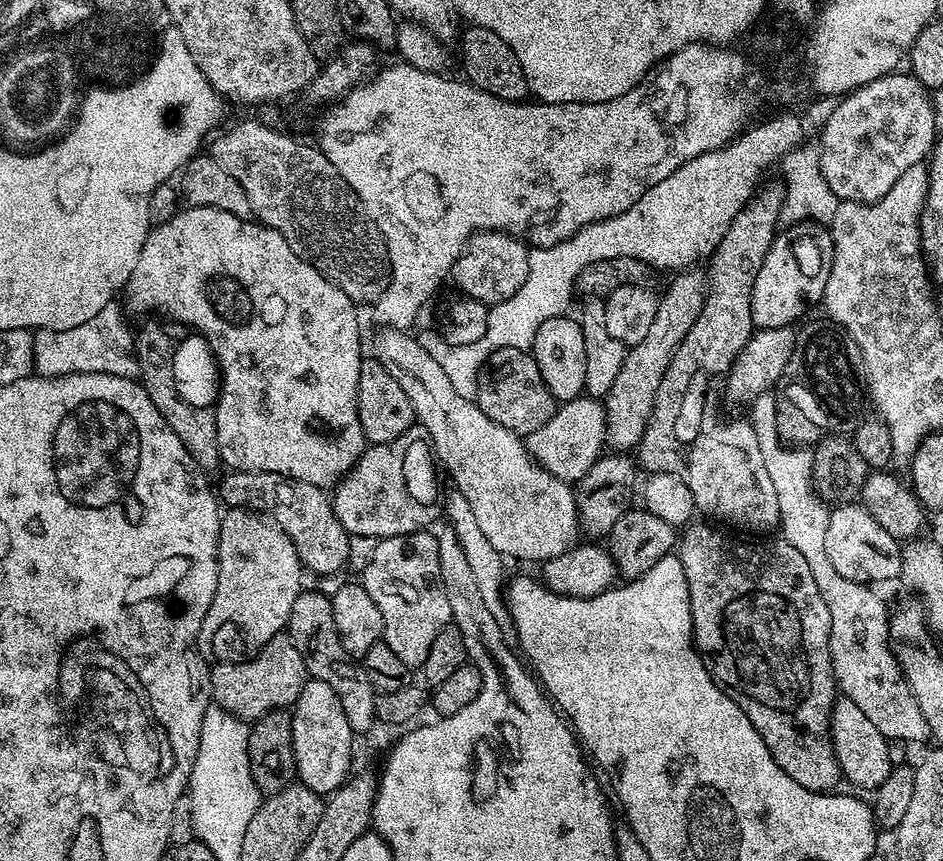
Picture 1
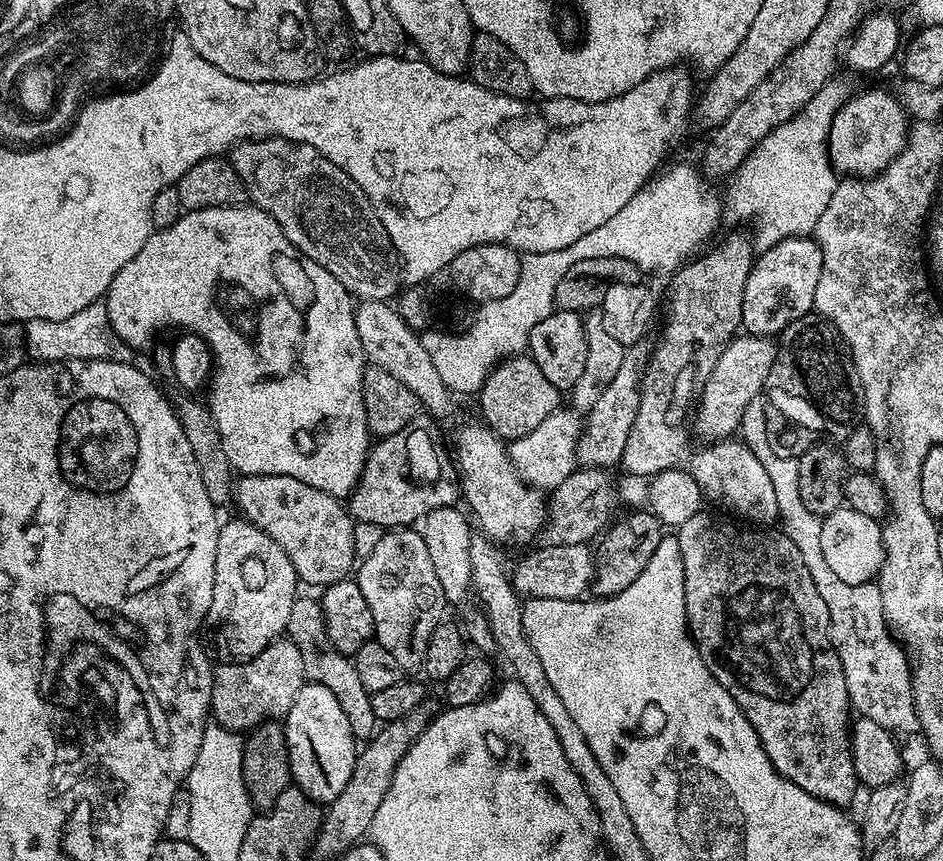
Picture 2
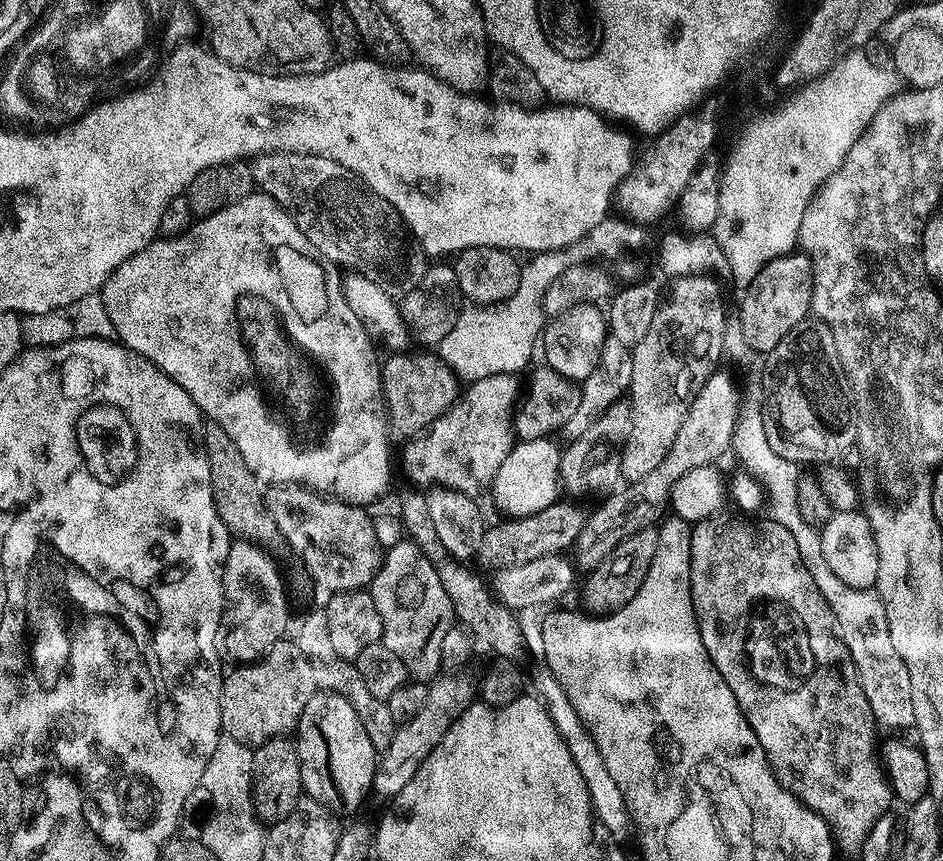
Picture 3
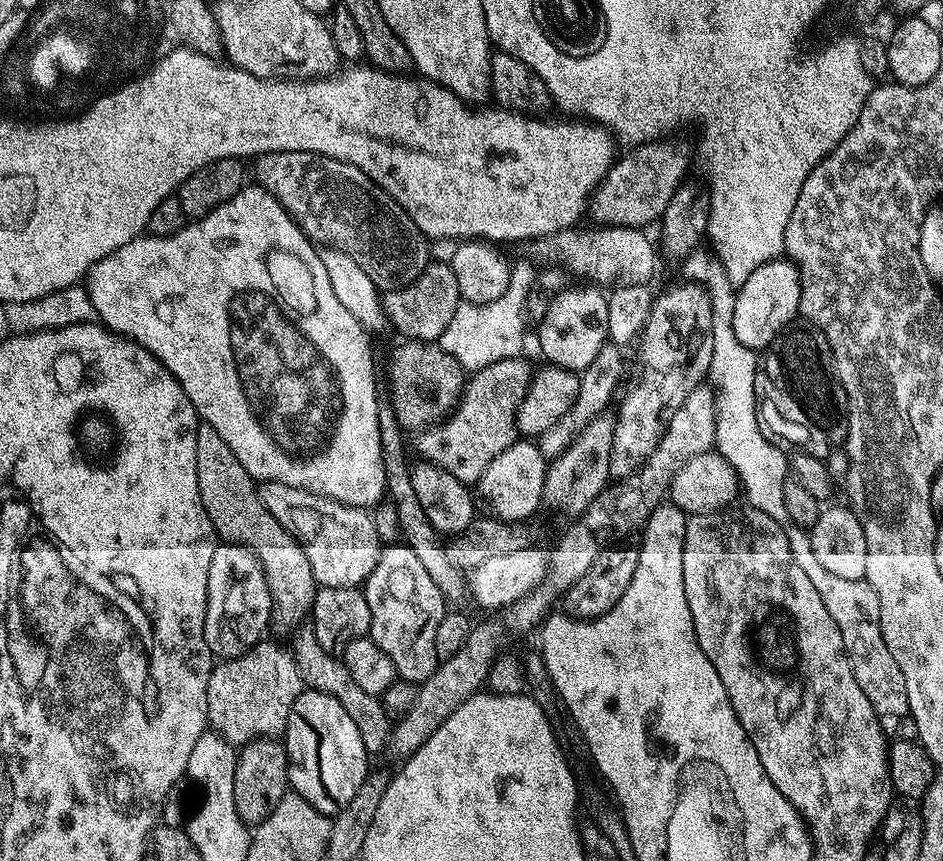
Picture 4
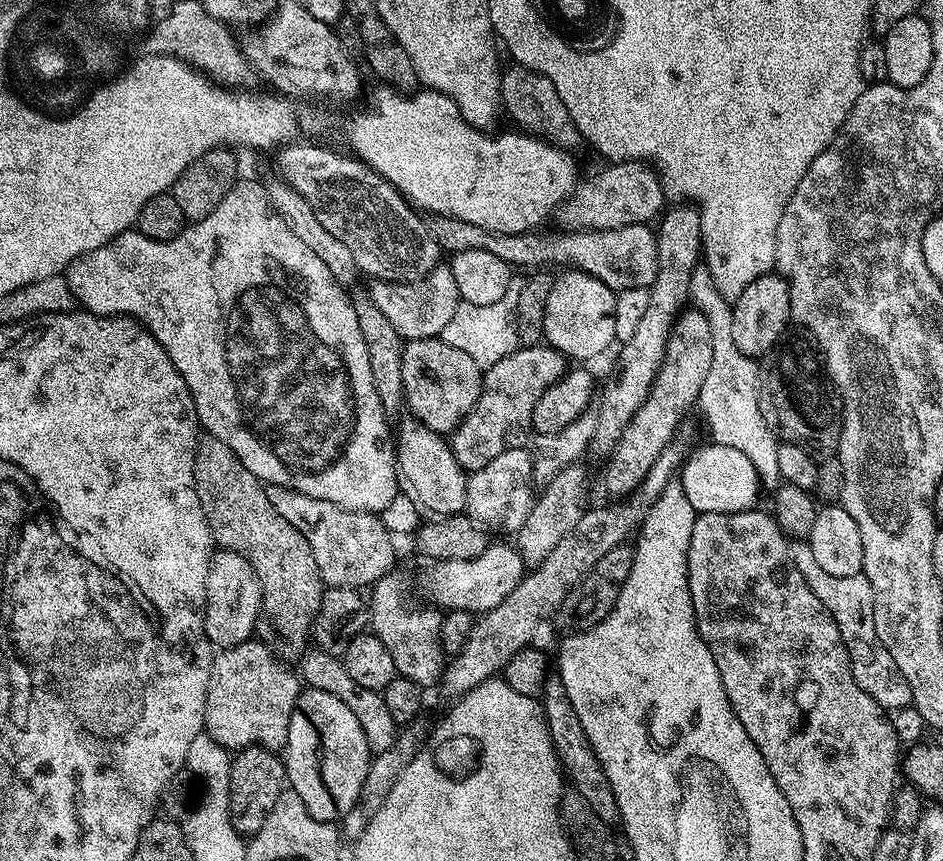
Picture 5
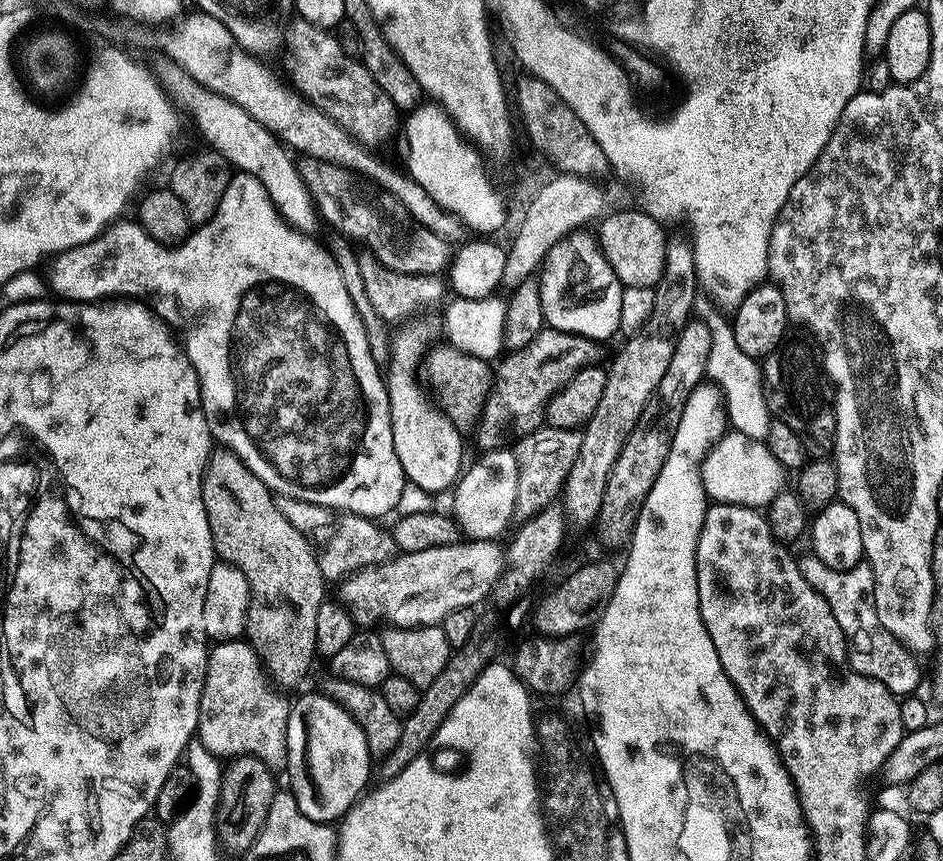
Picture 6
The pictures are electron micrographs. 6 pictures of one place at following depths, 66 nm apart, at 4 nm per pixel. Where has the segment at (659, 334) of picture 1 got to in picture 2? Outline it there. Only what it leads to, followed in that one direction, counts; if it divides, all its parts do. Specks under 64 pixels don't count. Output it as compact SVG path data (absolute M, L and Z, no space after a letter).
M648 338L625 347L617 377L606 388L606 394L602 394L602 398L598 398L598 402L586 414L586 425L581 433L579 450L576 451L577 459L583 467L612 470L620 464L626 442L630 438L630 428L634 426L634 418L638 418L640 384L644 380L648 361L652 359L653 347L653 341Z

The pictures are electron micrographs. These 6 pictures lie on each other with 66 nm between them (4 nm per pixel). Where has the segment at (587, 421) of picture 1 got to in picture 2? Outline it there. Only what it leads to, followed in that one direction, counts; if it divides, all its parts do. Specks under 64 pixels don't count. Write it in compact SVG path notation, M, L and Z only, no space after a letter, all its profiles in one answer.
M561 410L546 418L546 422L542 422L542 426L538 426L530 434L511 441L507 445L508 456L516 467L516 473L527 484L541 490L555 490L578 467L576 451L579 450L581 433L581 417L575 411Z

